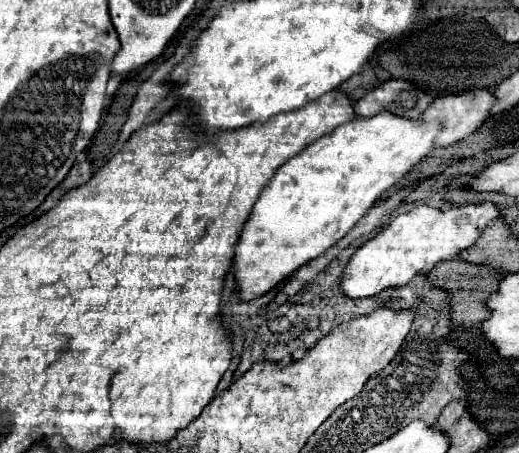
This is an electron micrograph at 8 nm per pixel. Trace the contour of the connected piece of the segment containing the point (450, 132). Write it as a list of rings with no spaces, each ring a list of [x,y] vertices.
[[[477,89],[467,93],[453,93],[437,97],[431,107],[423,113],[425,121],[441,119],[443,131],[435,139],[435,145],[453,145],[463,137],[471,135],[491,117],[491,107],[495,103],[493,91]]]

